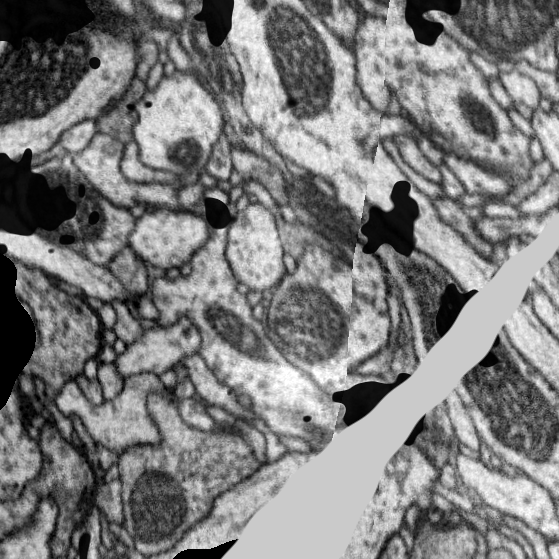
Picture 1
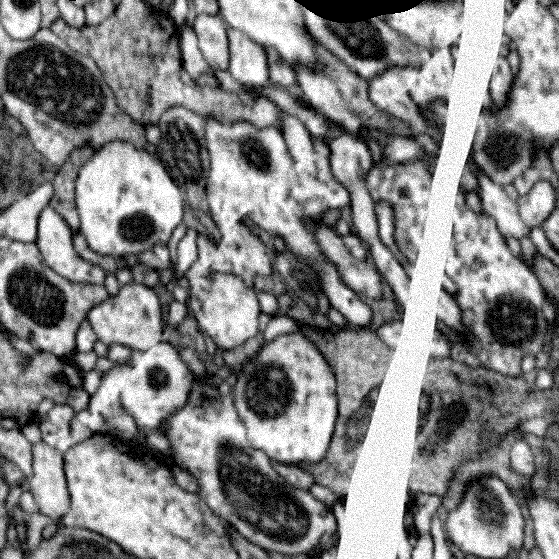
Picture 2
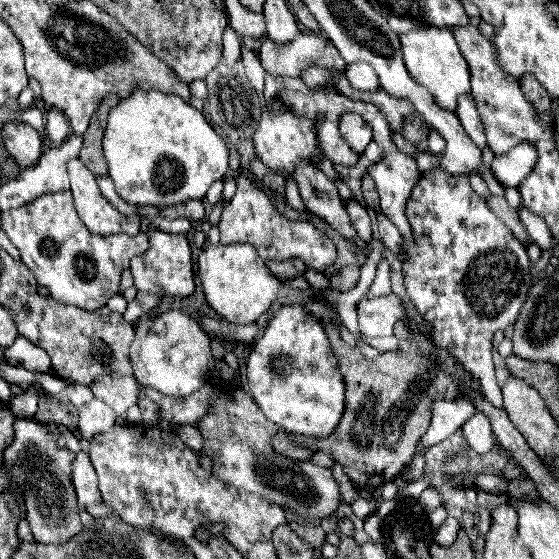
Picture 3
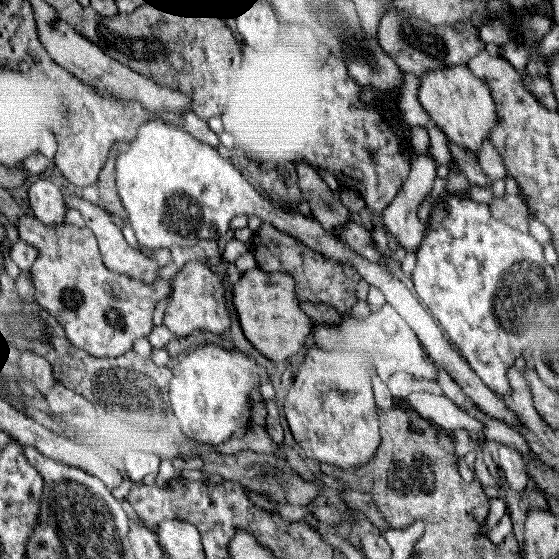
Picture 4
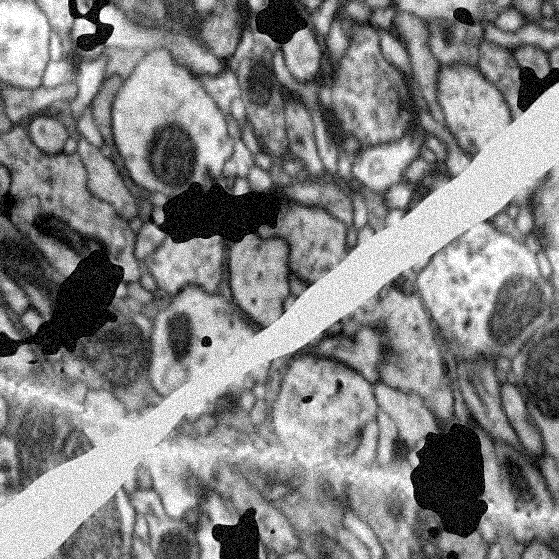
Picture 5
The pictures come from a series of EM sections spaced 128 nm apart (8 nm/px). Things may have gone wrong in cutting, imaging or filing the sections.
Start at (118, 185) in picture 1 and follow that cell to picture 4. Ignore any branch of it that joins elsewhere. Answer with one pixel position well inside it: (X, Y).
(117, 254)

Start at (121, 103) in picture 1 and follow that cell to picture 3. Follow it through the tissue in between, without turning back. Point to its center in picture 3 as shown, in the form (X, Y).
(92, 156)

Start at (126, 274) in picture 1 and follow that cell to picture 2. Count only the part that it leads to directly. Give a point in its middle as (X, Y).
(85, 335)

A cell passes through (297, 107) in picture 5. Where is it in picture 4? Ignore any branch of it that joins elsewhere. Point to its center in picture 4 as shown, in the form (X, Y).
(324, 203)

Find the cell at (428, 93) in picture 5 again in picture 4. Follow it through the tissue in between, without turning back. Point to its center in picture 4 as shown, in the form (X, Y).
(469, 163)

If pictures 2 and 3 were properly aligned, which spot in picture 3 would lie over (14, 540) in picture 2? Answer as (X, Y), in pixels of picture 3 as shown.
(40, 527)

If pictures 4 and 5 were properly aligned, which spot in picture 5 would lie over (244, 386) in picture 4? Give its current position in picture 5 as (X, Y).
(218, 352)

